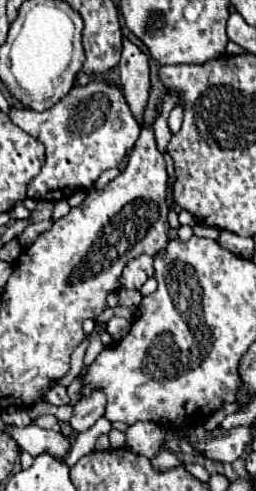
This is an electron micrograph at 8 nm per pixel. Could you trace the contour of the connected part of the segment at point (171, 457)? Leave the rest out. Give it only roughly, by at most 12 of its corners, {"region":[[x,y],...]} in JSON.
{"region":[[158,451],[150,461],[156,471],[170,471],[180,465],[170,451]]}

